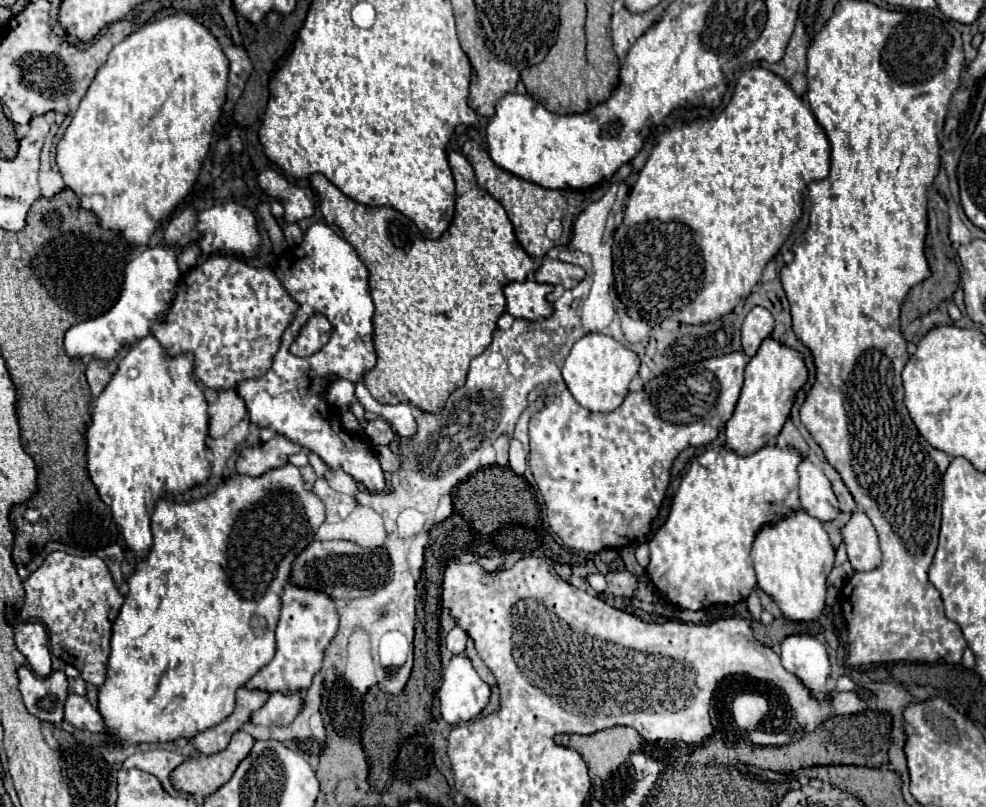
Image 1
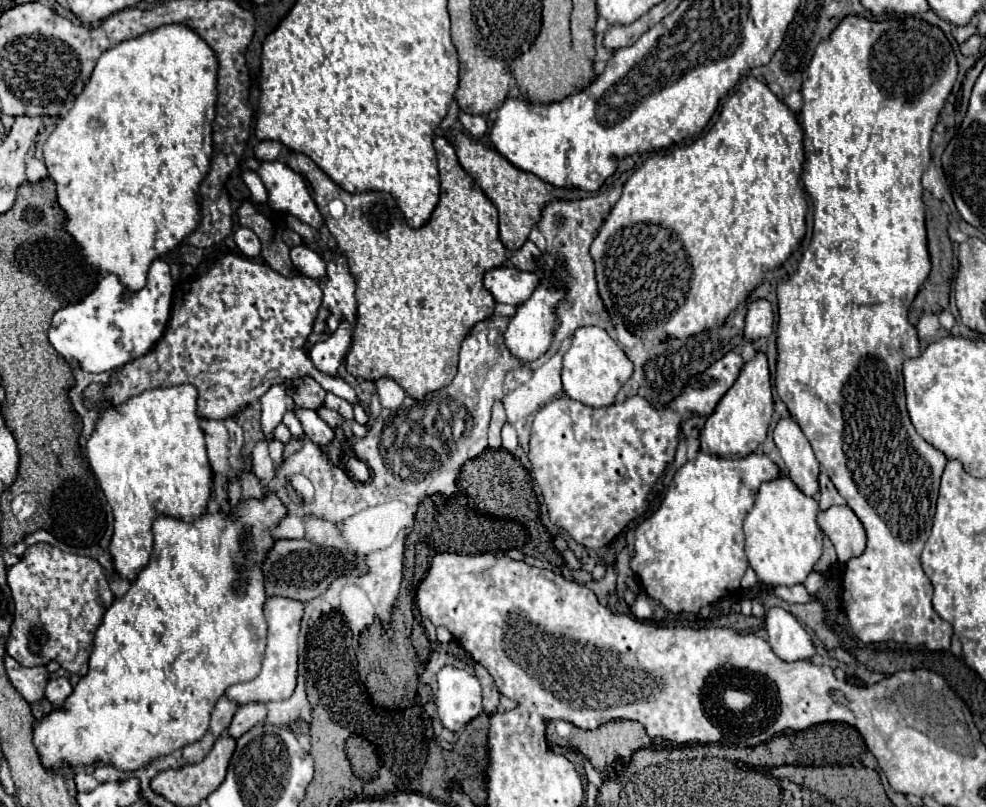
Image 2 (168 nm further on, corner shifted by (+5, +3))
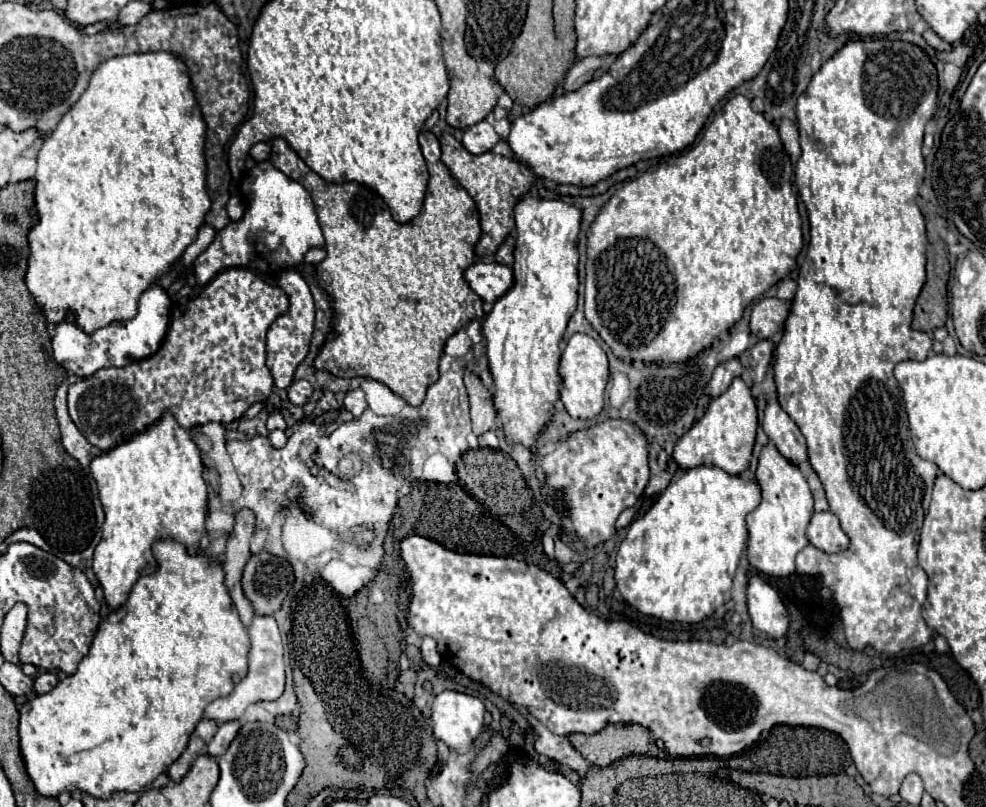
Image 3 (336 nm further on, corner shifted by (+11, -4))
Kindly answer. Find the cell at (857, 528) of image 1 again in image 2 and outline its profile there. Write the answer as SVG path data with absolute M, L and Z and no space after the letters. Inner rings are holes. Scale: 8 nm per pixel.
M830 506L828 510L818 512L816 522L820 530L832 540L840 562L860 556L866 548L864 526L848 506Z

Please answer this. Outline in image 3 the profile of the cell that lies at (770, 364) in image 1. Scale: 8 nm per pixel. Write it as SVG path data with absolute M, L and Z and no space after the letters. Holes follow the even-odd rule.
M736 377L726 393L712 399L704 417L698 423L694 423L692 429L684 433L684 437L680 437L680 441L676 443L676 453L672 453L672 457L682 469L692 469L696 465L716 465L726 473L740 475L750 463L752 447L756 441L756 429L756 401L744 379Z

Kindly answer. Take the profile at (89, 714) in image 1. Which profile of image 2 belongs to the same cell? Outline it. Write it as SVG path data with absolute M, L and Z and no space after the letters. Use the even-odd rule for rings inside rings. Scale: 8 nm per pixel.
M52 678L52 680L48 682L44 694L46 694L46 698L48 698L54 706L60 706L60 704L68 698L70 692L72 692L72 686L70 686L68 678Z

